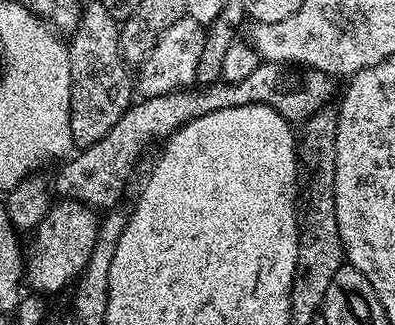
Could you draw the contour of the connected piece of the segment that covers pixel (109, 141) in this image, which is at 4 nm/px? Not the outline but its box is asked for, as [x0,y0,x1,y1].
[52,62,335,209]

